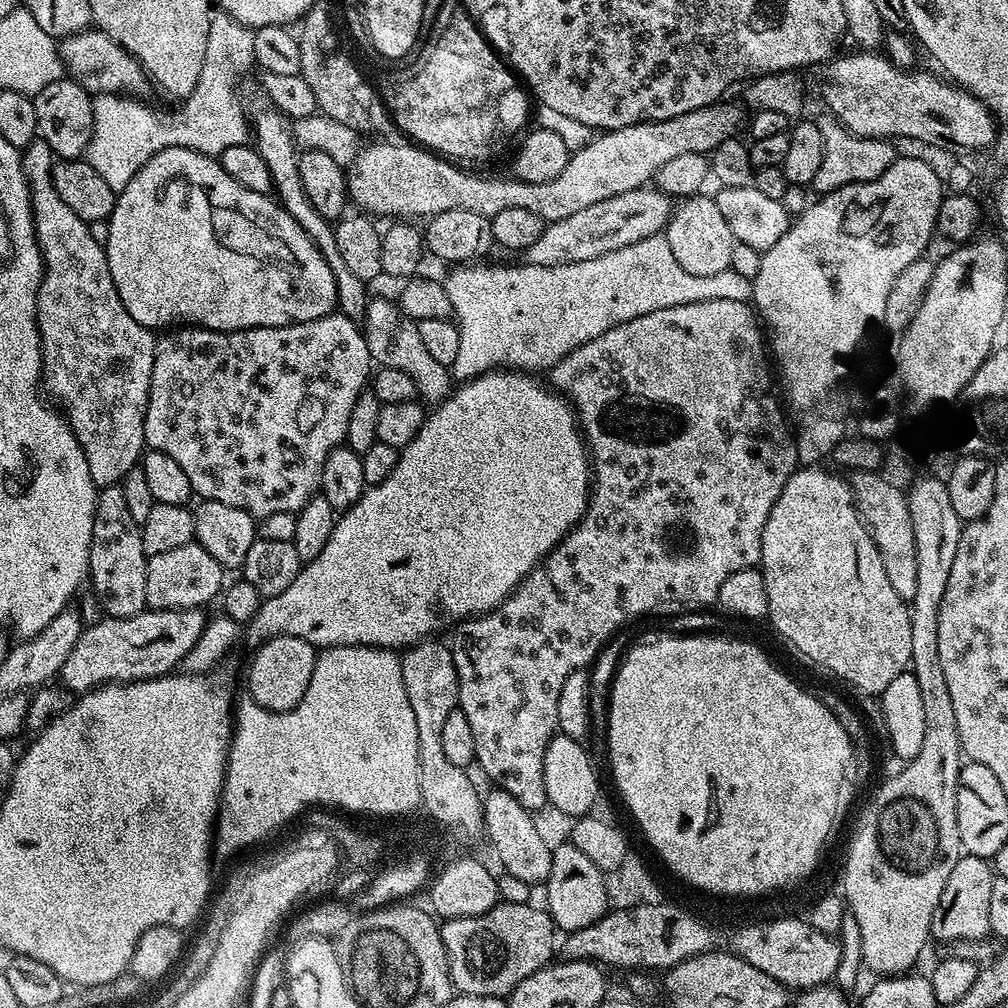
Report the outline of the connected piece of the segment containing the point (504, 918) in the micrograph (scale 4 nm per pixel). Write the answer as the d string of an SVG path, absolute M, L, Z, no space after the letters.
M498 902L486 914L478 914L477 916L467 916L466 918L454 918L453 920L444 920L440 924L440 937L444 943L444 949L448 955L448 973L452 979L453 989L457 993L466 996L499 996L506 998L518 986L518 982L522 982L526 978L530 978L530 974L534 974L538 970L547 968L549 964L553 963L555 954L558 952L558 929L552 917L548 915L543 907L535 908L535 903L529 902L527 904L505 904Z

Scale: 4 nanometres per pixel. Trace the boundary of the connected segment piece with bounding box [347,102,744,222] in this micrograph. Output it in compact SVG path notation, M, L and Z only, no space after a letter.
M724 103L708 104L704 108L678 114L678 118L650 120L647 124L605 131L592 138L584 148L573 151L566 162L566 170L562 170L562 174L558 174L558 178L550 182L528 183L515 178L491 180L488 176L471 176L468 172L459 172L456 169L459 167L451 159L441 158L437 153L425 150L415 143L372 142L369 143L372 144L369 148L368 145L361 147L350 165L350 171L347 173L348 195L351 203L360 207L357 209L375 214L377 217L431 218L442 214L442 210L474 210L474 214L491 218L502 214L502 210L530 210L530 214L538 214L538 218L545 222L570 218L570 214L578 214L578 210L586 210L586 206L594 206L594 202L602 202L623 192L645 187L655 177L659 168L666 166L666 162L671 162L681 154L695 152L710 154L720 142L735 137L739 133L740 123L744 120L744 112L736 104Z

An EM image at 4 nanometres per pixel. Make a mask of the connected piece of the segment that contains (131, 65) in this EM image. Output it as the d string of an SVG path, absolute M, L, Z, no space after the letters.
M85 30L65 36L59 41L58 51L67 75L91 94L142 94L138 92L150 88L150 77L139 60L102 31Z

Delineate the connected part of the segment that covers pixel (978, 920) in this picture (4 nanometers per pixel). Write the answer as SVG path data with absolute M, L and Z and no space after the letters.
M961 855L960 861L950 870L950 878L946 882L946 890L942 890L942 898L936 907L932 919L931 939L982 940L990 933L990 886L994 869L985 857Z

